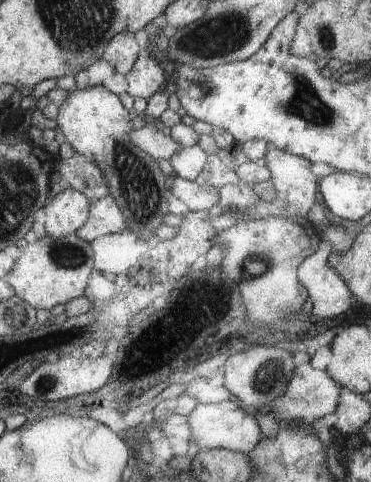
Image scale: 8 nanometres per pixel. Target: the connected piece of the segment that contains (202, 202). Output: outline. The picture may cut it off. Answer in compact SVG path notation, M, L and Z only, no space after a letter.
M174 176L171 193L193 212L208 210L219 200L219 190L215 187L198 185L195 181L189 182L178 176Z

